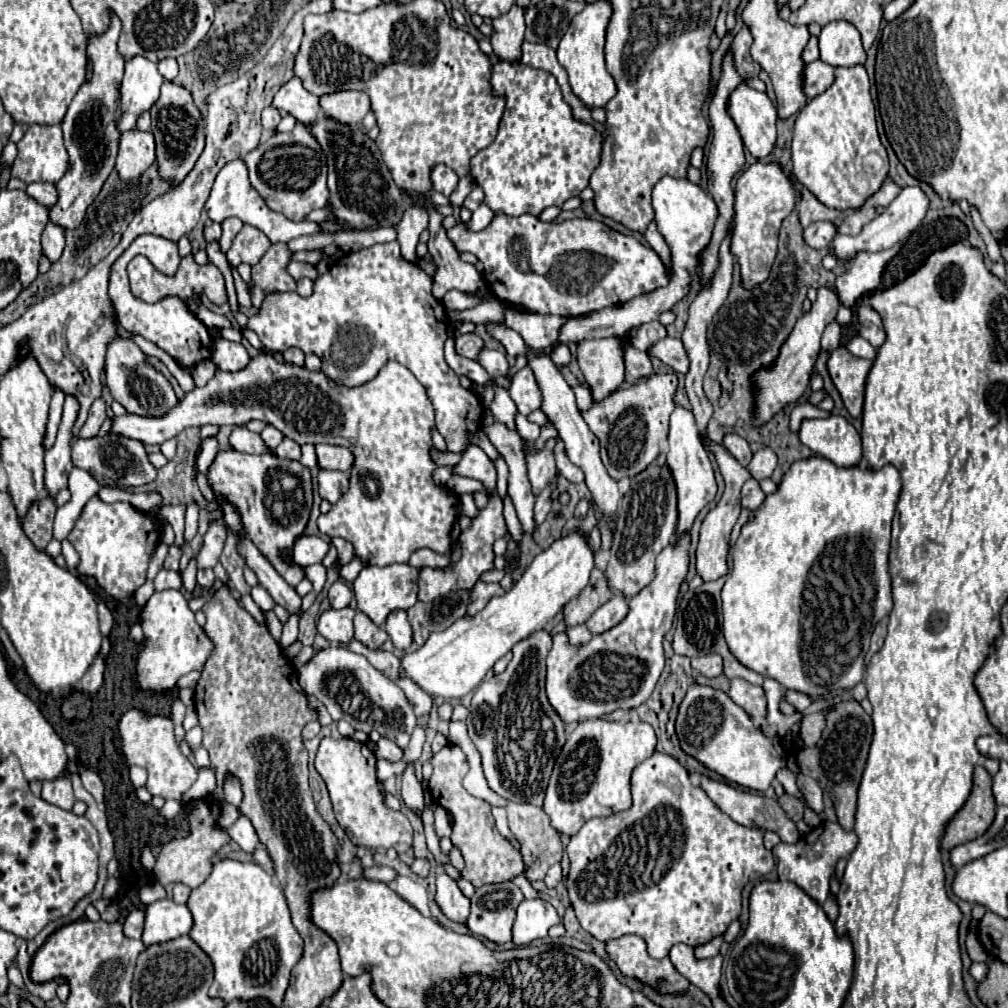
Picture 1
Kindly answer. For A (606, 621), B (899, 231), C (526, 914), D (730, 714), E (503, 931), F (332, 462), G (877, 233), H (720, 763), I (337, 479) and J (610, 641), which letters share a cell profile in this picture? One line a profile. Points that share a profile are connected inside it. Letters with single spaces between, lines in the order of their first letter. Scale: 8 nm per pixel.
A
B G
C
D H
E
F
I
J

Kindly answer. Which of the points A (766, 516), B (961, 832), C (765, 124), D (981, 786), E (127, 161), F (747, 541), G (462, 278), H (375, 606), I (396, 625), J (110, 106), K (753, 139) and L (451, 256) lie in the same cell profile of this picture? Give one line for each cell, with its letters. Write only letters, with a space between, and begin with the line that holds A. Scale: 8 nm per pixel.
A F
B D
C K
E
G L
H
I
J

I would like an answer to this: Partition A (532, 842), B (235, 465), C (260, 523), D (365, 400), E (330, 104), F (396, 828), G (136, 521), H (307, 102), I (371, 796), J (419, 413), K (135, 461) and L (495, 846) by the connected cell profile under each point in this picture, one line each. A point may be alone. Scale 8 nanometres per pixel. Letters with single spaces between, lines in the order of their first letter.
A
B C
D J
E
F I
G
H
K
L

